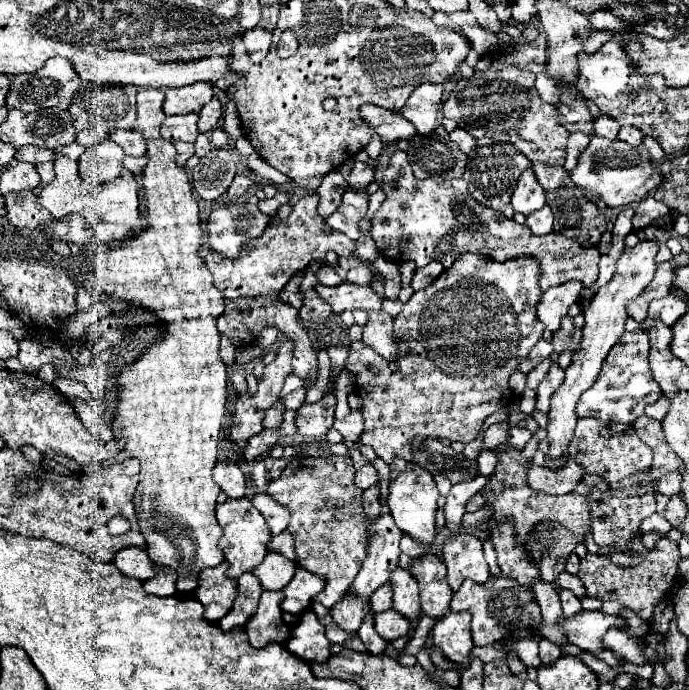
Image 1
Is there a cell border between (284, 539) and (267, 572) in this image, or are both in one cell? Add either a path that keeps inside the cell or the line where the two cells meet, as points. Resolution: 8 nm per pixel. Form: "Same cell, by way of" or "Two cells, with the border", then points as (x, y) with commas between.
Two cells, with the border (269, 552), (280, 553), (280, 555), (284, 555), (284, 557), (287, 557), (289, 560), (295, 561)

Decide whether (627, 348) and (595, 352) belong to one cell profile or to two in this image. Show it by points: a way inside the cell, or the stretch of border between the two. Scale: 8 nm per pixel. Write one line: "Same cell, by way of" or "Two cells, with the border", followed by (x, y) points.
Two cells, with the border (577, 404), (580, 397), (596, 382), (608, 353), (612, 350), (612, 347), (616, 346), (616, 343), (619, 343), (620, 337), (622, 337), (625, 331)

